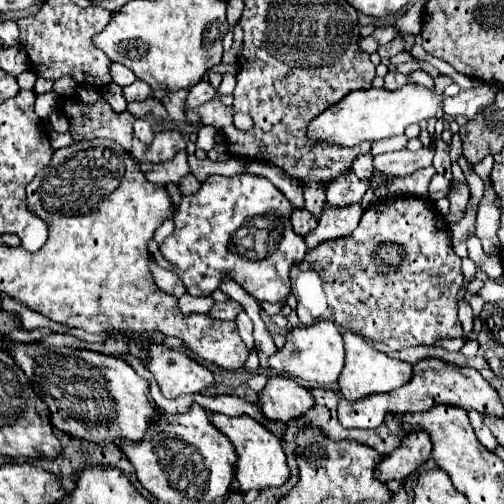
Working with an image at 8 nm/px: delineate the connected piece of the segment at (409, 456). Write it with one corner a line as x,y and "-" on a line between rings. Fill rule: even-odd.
413,431
403,437
401,445
375,467
375,477
381,483
387,483
391,479
405,481
409,475
413,475
431,455
431,441
427,433

